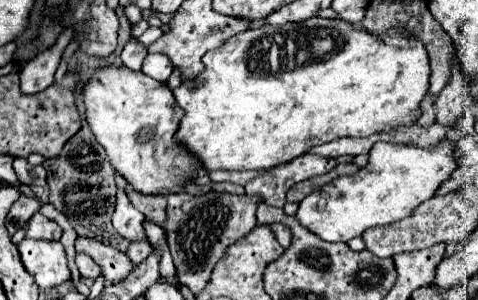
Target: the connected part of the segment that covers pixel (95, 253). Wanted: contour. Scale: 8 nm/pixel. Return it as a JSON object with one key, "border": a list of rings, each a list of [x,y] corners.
{"border":[[[78,238],[76,240],[76,250],[88,254],[102,268],[104,278],[110,280],[112,284],[118,284],[118,282],[126,280],[126,276],[134,270],[134,264],[130,262],[130,258],[124,252],[120,252],[112,246],[106,246],[100,240]]]}

